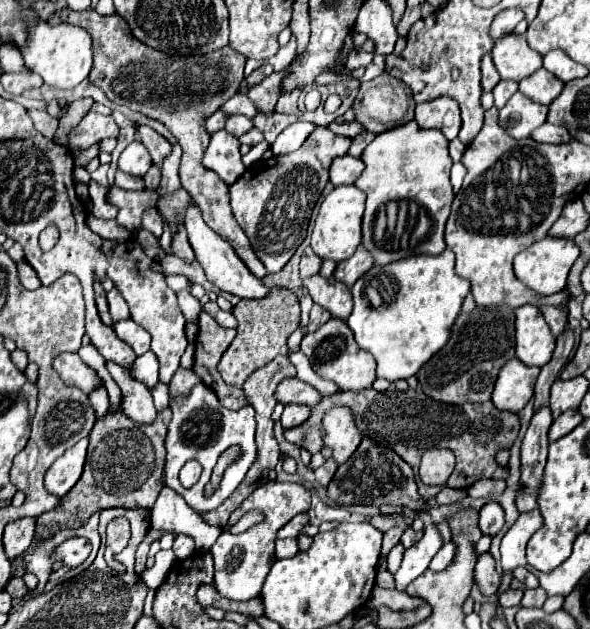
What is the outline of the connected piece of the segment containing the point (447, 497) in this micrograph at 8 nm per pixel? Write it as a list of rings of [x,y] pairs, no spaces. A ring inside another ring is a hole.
[[[445,486],[435,498],[437,498],[437,504],[455,504],[455,502],[461,502],[465,496],[467,496],[465,490],[455,490],[455,488]]]

